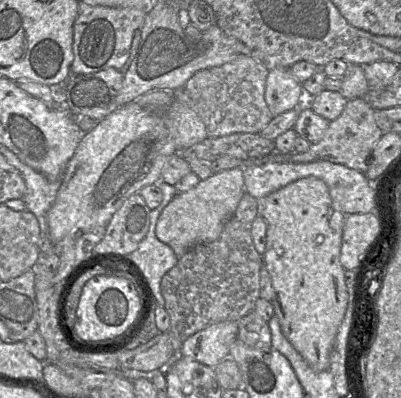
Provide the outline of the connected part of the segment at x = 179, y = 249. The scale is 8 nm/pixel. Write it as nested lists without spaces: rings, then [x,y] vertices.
[[[242,168],[213,173],[190,190],[177,192],[157,220],[156,237],[171,247],[177,258],[195,245],[213,242],[234,214],[244,192]]]

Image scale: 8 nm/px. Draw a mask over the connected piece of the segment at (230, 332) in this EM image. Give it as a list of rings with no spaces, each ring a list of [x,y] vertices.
[[[238,321],[219,322],[189,336],[178,356],[214,368],[229,356],[230,347],[237,338]]]

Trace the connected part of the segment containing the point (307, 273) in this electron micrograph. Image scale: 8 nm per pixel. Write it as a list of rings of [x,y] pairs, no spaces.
[[[308,176],[298,179],[268,194],[259,201],[259,214],[266,221],[266,249],[263,265],[273,286],[272,304],[283,335],[311,366],[323,371],[329,366],[338,328],[348,304],[345,269],[340,263],[340,251],[345,215],[333,206],[327,185],[321,179]]]

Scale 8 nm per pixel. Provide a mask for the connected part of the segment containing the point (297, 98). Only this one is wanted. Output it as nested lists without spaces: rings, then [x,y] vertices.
[[[275,68],[269,71],[264,97],[273,117],[299,108],[305,100],[302,84],[293,77],[289,68]]]

